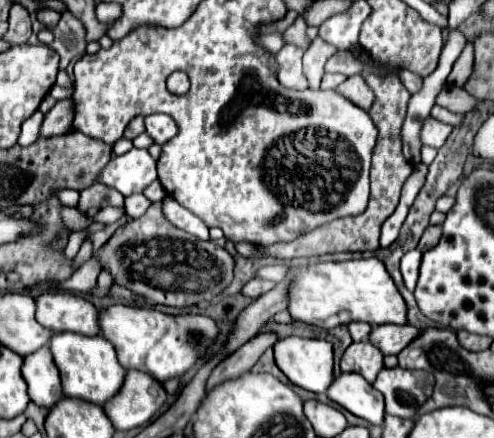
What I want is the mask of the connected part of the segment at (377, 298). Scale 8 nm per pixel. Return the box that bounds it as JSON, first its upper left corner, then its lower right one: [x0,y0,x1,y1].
[290,257,406,329]

